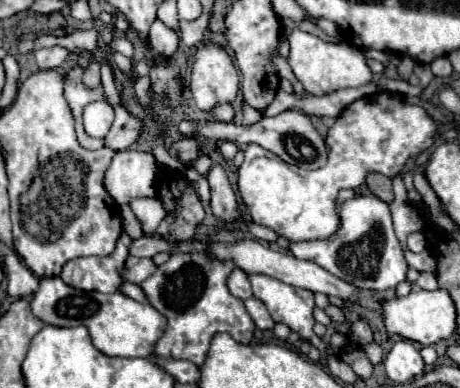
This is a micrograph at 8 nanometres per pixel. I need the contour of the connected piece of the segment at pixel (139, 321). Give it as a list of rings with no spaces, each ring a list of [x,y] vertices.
[[[60,277],[40,279],[40,289],[32,297],[32,313],[38,319],[42,319],[44,323],[54,325],[54,327],[86,325],[90,335],[92,335],[96,349],[100,349],[104,355],[110,355],[110,357],[150,357],[154,353],[156,341],[162,337],[162,333],[166,329],[166,317],[160,315],[148,303],[138,303],[138,301],[134,301],[134,299],[122,295],[122,293],[104,295],[104,293],[98,293],[98,291],[80,291],[80,289],[74,289],[66,283],[62,283]]]

